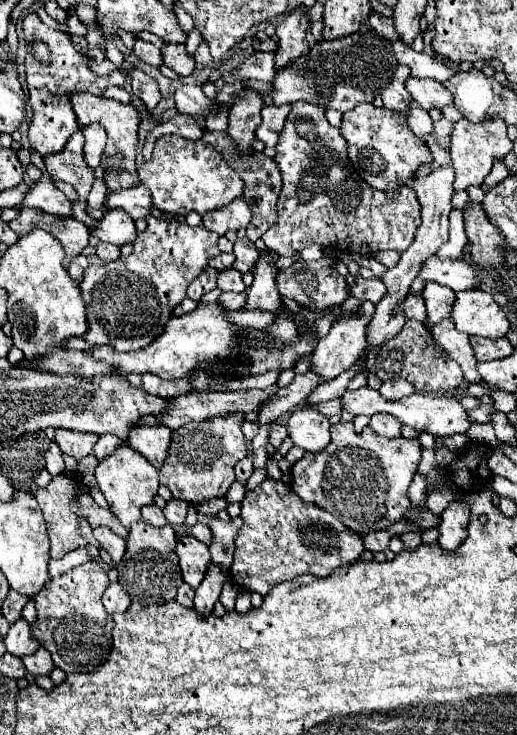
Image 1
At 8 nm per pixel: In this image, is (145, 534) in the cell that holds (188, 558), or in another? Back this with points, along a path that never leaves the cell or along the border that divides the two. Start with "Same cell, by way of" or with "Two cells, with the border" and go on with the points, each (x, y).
Two cells, with the border (178, 537), (178, 539), (176, 540), (175, 553), (177, 554), (179, 560), (179, 565), (182, 571), (184, 582)

